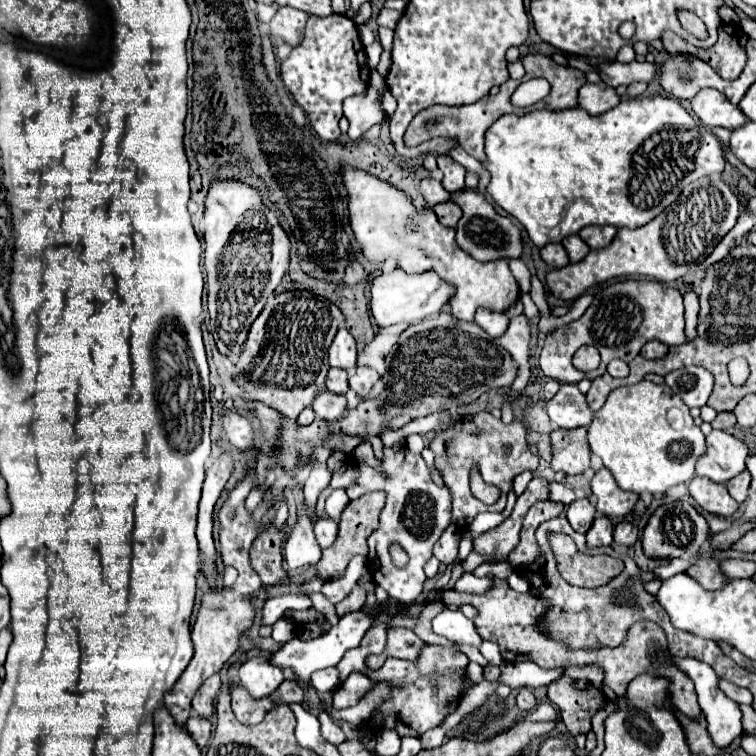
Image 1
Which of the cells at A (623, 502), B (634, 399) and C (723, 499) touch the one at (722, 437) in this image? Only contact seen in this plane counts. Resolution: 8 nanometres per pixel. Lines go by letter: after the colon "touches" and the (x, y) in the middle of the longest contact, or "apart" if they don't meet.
A: apart
B: touches (705, 449)
C: touches (710, 479)

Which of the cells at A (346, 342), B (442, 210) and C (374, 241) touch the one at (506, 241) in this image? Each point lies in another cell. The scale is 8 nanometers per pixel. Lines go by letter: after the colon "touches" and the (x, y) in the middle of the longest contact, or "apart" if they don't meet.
A: apart
B: touches (460, 209)
C: touches (472, 255)

